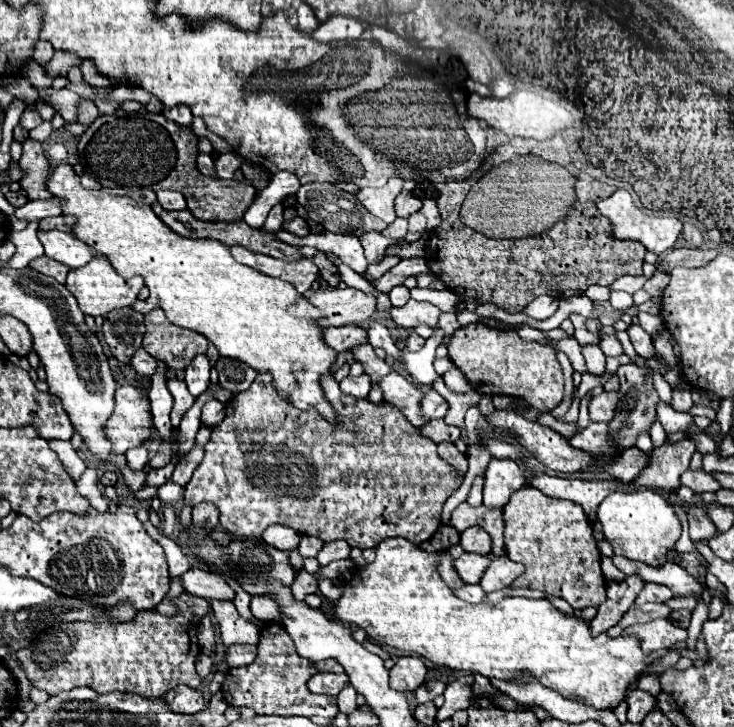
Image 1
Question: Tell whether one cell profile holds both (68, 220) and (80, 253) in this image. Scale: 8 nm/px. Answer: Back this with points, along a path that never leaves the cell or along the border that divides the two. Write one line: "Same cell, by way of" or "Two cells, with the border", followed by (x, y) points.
Two cells, with the border (39, 230), (58, 230), (66, 233), (72, 232)

